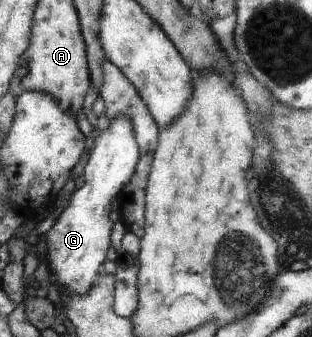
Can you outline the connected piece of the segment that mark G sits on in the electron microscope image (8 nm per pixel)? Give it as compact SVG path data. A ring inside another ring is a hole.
M119 115L117 119L110 121L110 125L105 131L100 130L94 133L95 147L90 151L91 155L85 165L85 173L83 173L85 185L74 191L74 195L69 199L69 205L61 212L55 224L45 235L46 257L50 271L63 288L75 295L85 295L93 287L98 278L99 267L102 267L101 265L111 248L111 231L114 224L109 219L109 214L115 208L112 199L131 181L139 159L139 148L135 137L133 137L132 127L131 121L125 115Z

